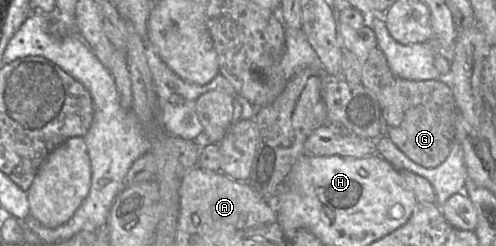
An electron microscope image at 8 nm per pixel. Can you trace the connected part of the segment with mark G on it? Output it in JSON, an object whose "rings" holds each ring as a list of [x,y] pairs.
{"rings":[[[375,47],[364,64],[361,83],[376,95],[387,136],[398,149],[424,168],[435,168],[444,162],[456,140],[457,130],[457,109],[452,91],[444,80],[398,78],[390,70],[383,52]]]}

